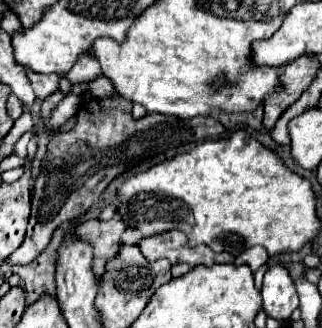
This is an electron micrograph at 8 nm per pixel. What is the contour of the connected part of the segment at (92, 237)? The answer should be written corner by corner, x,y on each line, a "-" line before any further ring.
89,219
79,225
77,237
87,239
93,243
95,249
95,259
93,259
93,271
97,277
103,275
105,265
119,255
119,249
123,245
121,235
127,229
127,223
121,219

